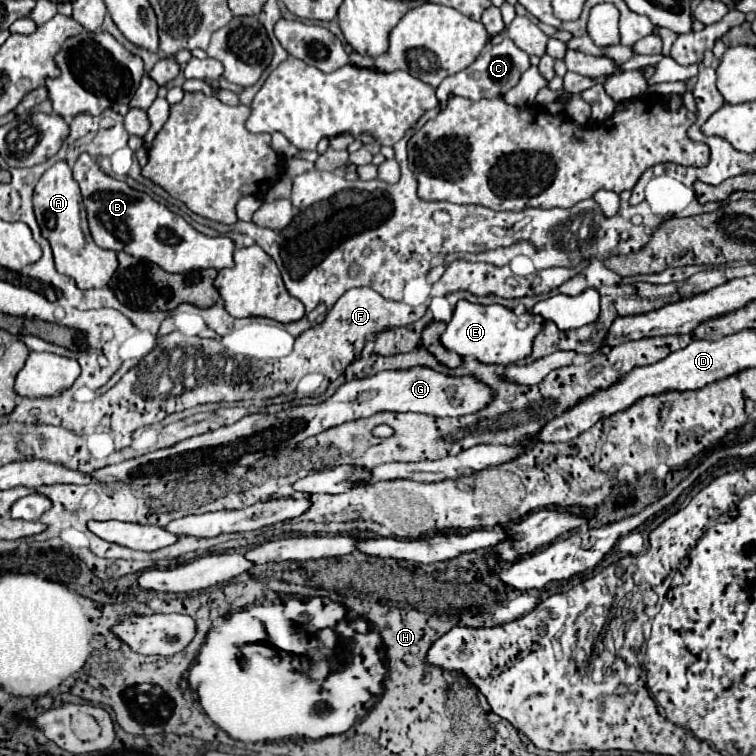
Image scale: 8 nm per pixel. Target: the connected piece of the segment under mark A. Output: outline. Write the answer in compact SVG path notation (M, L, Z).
M57 161L43 173L33 193L33 209L41 235L51 243L55 269L71 277L79 289L105 287L117 269L117 253L105 251L95 245L87 227L79 185L65 161Z

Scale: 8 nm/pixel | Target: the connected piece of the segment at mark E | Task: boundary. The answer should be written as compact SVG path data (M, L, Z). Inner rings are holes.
M459 301L455 305L453 317L447 323L445 333L441 335L441 343L447 351L453 351L461 357L477 357L481 363L509 365L531 355L533 337L541 331L543 319L533 313L523 313L523 325L519 323L519 315L505 309L503 305L473 305L467 301Z

